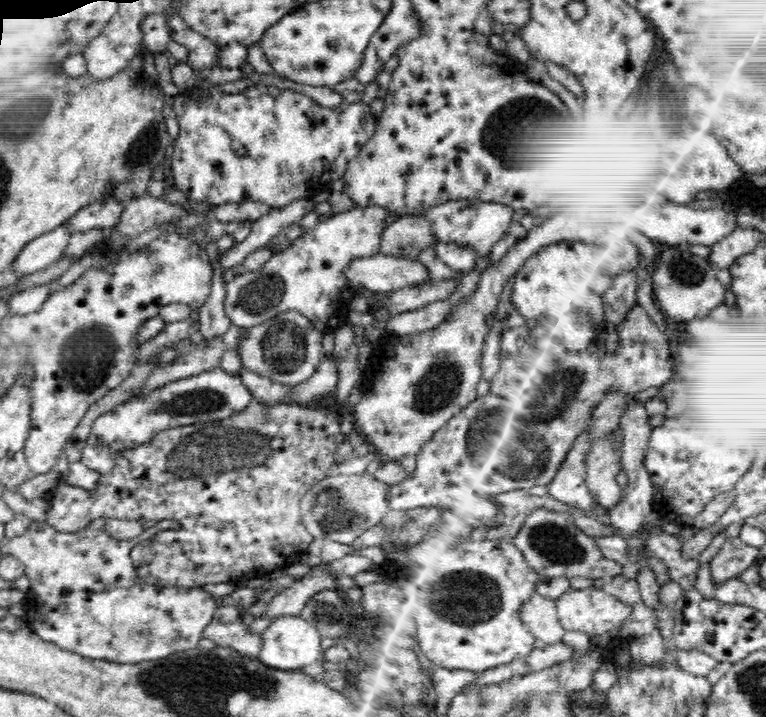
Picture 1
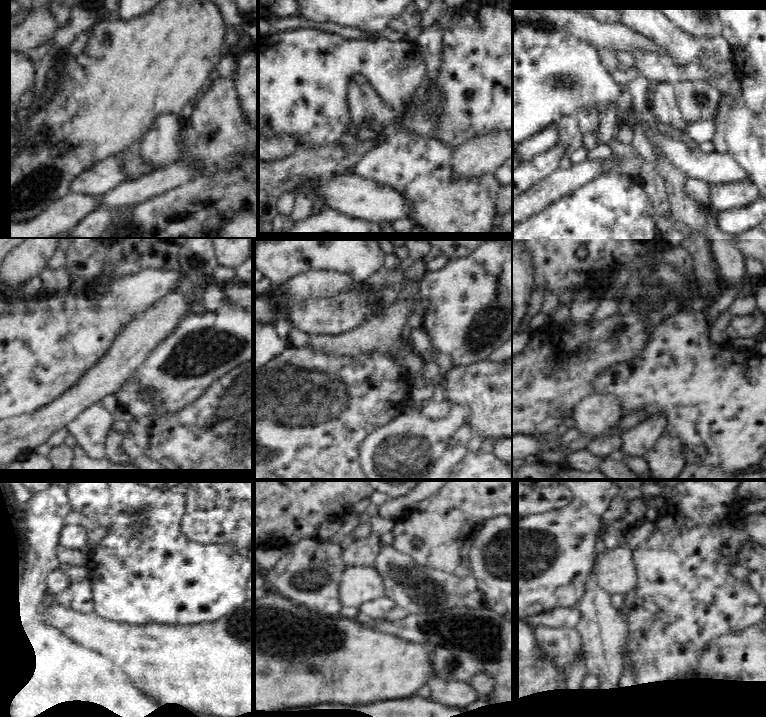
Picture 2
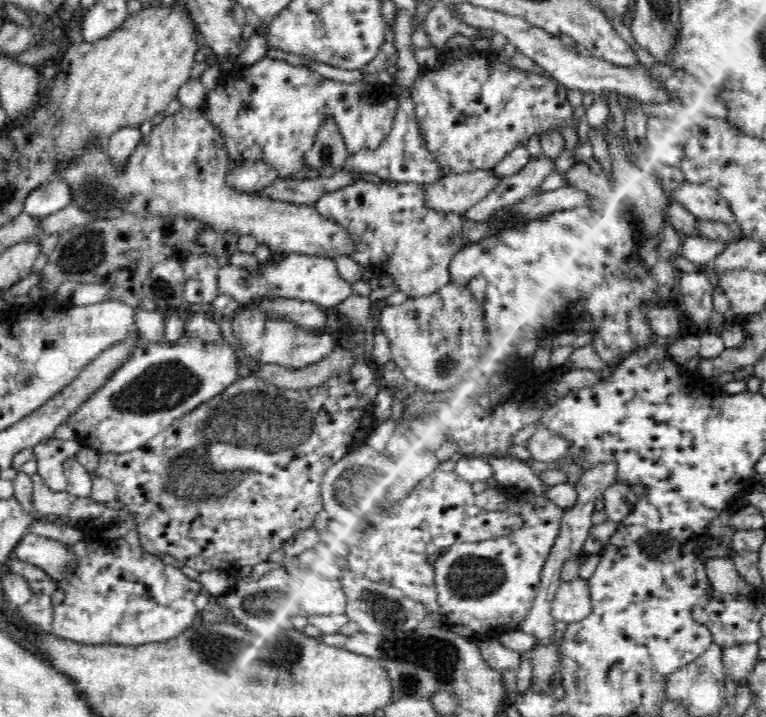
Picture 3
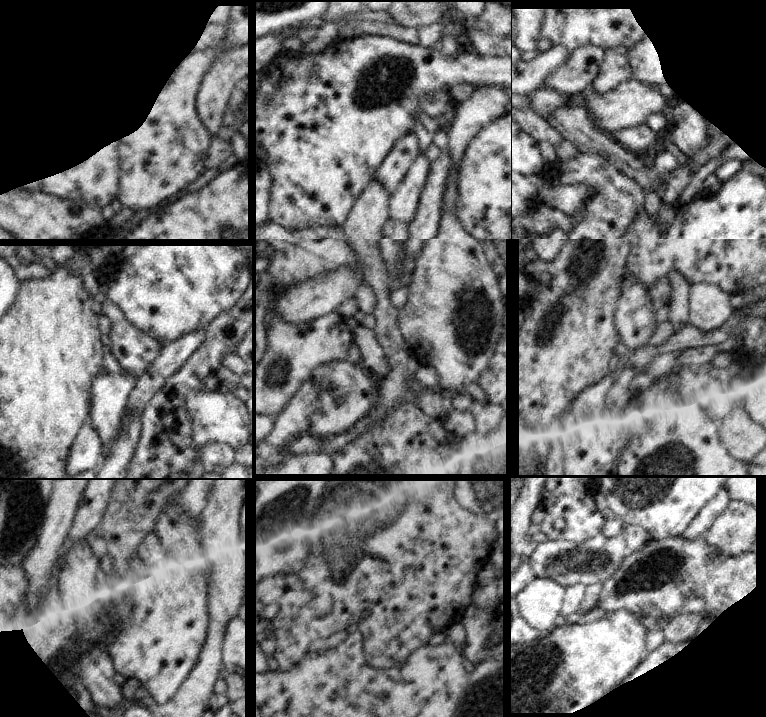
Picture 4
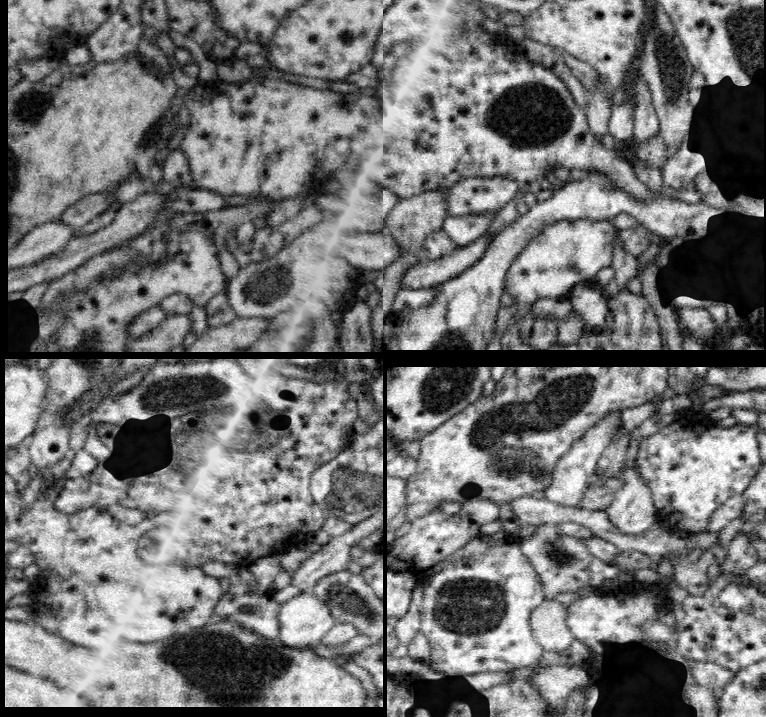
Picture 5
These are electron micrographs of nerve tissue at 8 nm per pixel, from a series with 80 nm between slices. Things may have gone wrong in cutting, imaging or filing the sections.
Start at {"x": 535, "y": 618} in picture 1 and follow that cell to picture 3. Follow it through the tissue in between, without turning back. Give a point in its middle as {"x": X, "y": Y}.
{"x": 572, "y": 603}

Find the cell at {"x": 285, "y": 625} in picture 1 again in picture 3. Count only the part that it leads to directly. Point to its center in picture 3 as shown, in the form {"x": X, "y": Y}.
{"x": 324, "y": 597}

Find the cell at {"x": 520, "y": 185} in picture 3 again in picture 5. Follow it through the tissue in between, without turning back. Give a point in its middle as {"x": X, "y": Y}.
{"x": 464, "y": 231}

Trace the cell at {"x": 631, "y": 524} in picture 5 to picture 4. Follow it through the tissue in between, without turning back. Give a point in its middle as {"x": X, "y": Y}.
{"x": 709, "y": 309}

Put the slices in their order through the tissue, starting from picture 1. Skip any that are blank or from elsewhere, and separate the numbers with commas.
1, 5, 4, 2, 3

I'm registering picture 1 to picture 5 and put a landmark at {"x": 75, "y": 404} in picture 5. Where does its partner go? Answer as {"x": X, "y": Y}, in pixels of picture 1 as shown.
{"x": 70, "y": 415}

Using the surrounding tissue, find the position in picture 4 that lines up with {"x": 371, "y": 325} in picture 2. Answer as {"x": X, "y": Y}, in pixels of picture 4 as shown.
{"x": 380, "y": 390}

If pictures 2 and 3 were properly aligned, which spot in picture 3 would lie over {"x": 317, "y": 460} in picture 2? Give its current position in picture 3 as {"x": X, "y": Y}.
{"x": 272, "y": 488}

